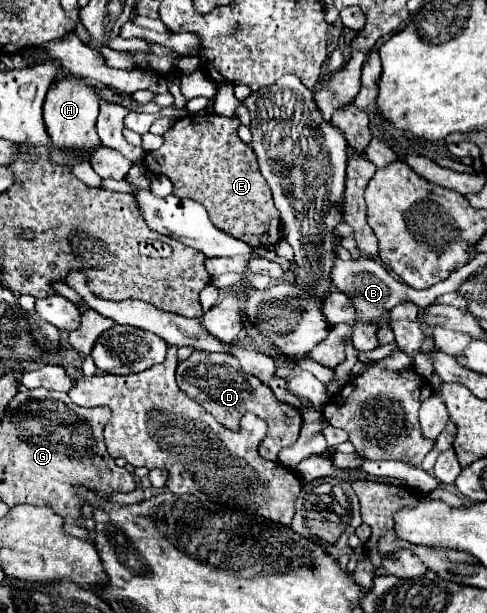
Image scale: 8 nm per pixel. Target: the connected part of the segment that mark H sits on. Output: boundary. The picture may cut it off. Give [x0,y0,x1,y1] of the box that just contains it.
[44,75,100,151]

